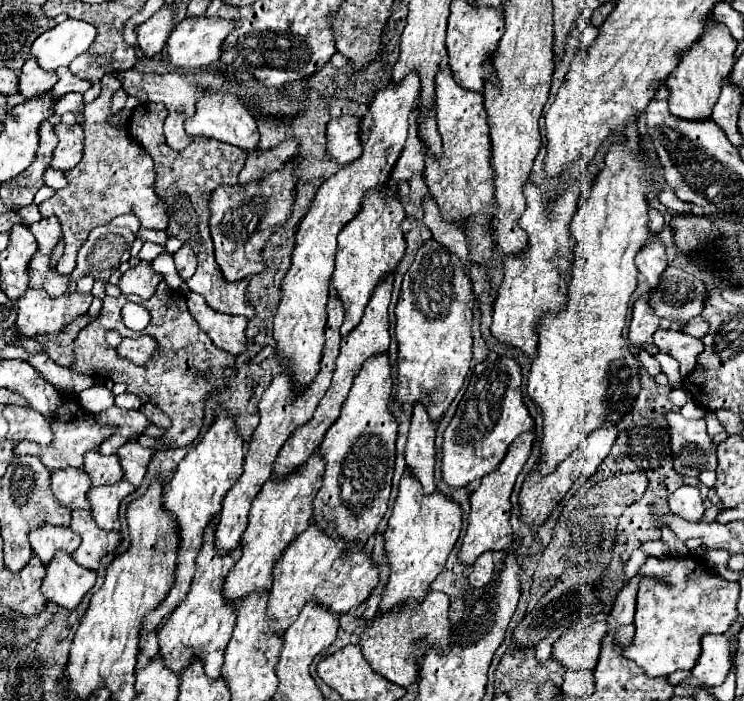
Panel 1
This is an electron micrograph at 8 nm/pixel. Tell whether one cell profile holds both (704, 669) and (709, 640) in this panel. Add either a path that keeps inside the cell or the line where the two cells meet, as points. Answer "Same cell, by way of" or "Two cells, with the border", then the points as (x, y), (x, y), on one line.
Same cell, by way of (708, 655)

